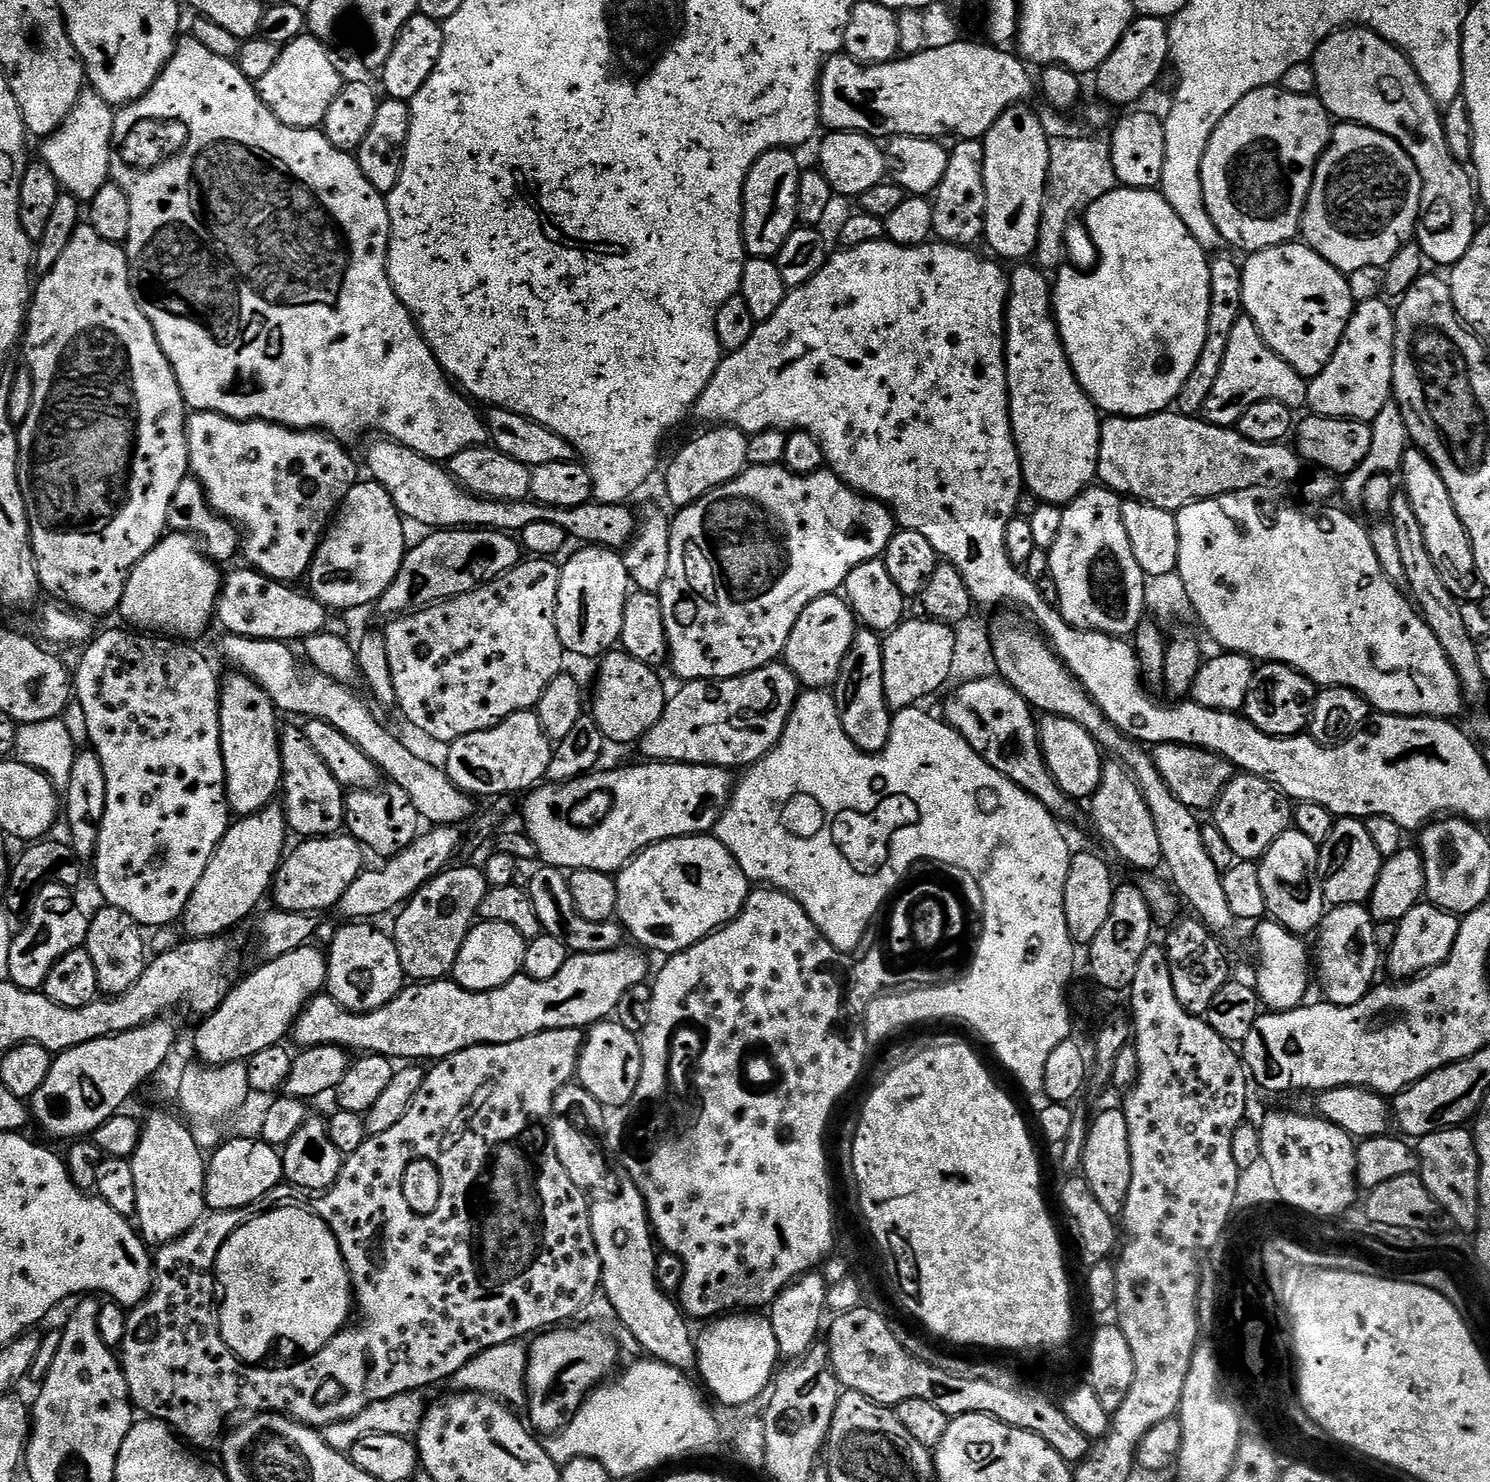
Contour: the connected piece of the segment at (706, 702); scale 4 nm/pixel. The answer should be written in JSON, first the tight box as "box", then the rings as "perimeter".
{"box":[638,662,802,770],"perimeter":[[[783,662],[767,664],[753,672],[747,672],[725,680],[690,680],[679,685],[676,696],[667,697],[662,718],[654,722],[654,726],[638,741],[638,749],[645,761],[667,762],[670,764],[709,764],[711,768],[727,768],[729,770],[747,769],[760,763],[772,747],[782,738],[786,730],[786,722],[790,718],[792,708],[796,705],[796,697],[802,691],[802,685],[795,674]]]}

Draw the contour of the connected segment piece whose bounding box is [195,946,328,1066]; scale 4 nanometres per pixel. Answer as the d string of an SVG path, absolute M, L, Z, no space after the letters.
M312 947L282 954L282 958L261 963L257 972L245 975L229 991L218 1010L199 1021L195 1059L209 1066L247 1062L258 1050L280 1044L283 1036L291 1033L302 1009L325 991L328 982L325 953Z

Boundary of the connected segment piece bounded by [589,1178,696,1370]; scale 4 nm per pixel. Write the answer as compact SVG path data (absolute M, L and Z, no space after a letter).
M630 1178L624 1180L618 1194L604 1196L589 1205L603 1295L614 1307L617 1321L621 1325L624 1323L623 1331L632 1335L651 1359L681 1370L695 1369L696 1336L694 1328L692 1332L693 1325L680 1306L667 1297L669 1295L656 1278L658 1252L648 1220L648 1207L640 1188Z

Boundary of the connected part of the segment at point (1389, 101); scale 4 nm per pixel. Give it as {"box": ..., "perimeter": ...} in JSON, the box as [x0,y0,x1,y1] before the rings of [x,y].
{"box":[1310,26,1474,266],"perimeter":[[[1349,26],[1340,29],[1338,32],[1326,37],[1316,48],[1316,53],[1310,61],[1314,74],[1316,75],[1316,91],[1315,95],[1324,103],[1324,109],[1328,111],[1329,117],[1335,118],[1340,122],[1349,124],[1361,124],[1367,128],[1378,130],[1382,134],[1386,134],[1390,138],[1394,138],[1402,146],[1402,150],[1406,150],[1406,154],[1414,162],[1416,172],[1420,176],[1420,212],[1416,215],[1416,231],[1414,233],[1414,242],[1422,250],[1425,261],[1436,264],[1445,264],[1451,266],[1456,264],[1462,258],[1462,254],[1466,254],[1468,249],[1468,241],[1471,240],[1474,231],[1474,223],[1472,224],[1472,200],[1474,204],[1474,180],[1471,175],[1464,173],[1465,165],[1461,161],[1456,160],[1450,154],[1446,142],[1444,141],[1444,121],[1442,119],[1441,109],[1433,103],[1430,94],[1426,90],[1426,86],[1422,86],[1422,82],[1418,78],[1418,74],[1412,68],[1412,63],[1407,60],[1402,53],[1396,49],[1393,44],[1383,40],[1376,32],[1371,32],[1368,28],[1359,26]]]}

